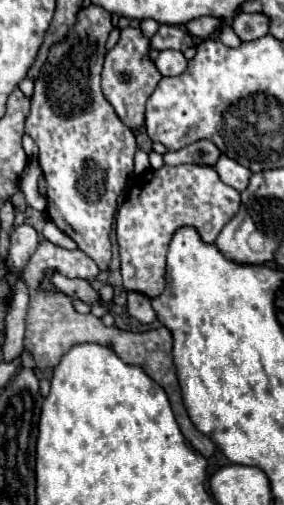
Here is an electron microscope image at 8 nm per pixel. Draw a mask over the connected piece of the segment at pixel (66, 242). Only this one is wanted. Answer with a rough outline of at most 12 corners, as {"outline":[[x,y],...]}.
{"outline":[[46,221],[44,239],[64,249],[76,249],[76,243],[52,221]]}

